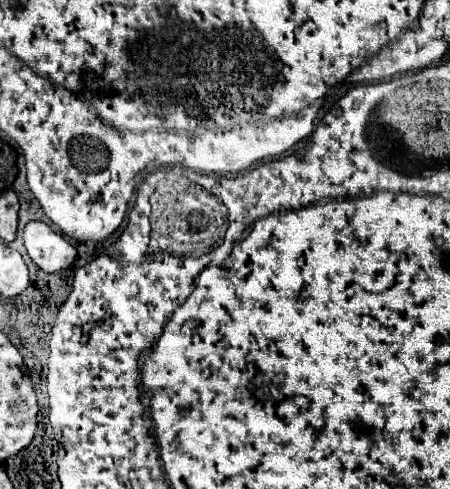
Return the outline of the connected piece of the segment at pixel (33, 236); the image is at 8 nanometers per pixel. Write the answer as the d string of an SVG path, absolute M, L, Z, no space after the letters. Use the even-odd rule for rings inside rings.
M30 222L24 228L24 246L32 262L48 274L62 272L76 260L76 248L44 222Z

